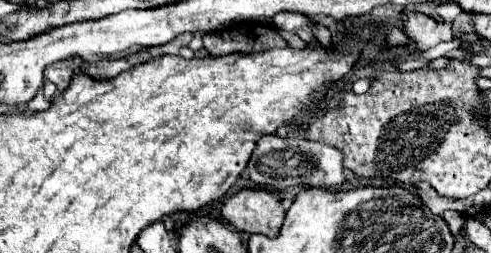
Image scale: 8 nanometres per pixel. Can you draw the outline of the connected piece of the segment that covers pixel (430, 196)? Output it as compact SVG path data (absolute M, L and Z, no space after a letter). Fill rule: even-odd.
M419 183L419 185L417 185L417 193L419 193L421 201L423 201L435 215L443 215L443 211L447 211L447 209L455 209L455 211L465 213L463 201L447 199L447 197L439 197L437 191L435 191L429 183Z

